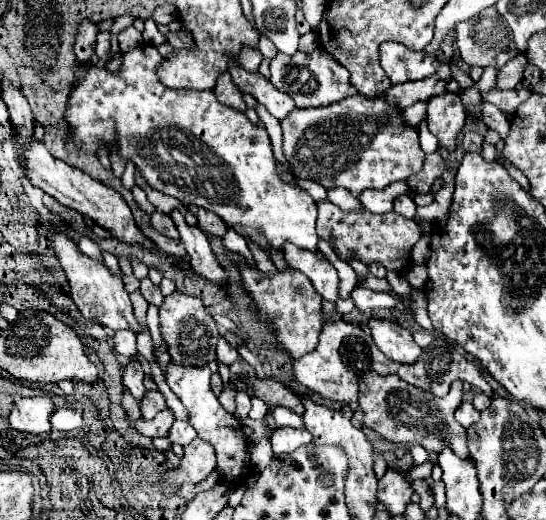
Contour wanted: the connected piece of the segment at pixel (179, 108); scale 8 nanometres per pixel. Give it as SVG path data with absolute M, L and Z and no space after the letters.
M142 44L122 54L122 66L118 74L110 74L106 68L88 64L86 76L78 80L66 102L64 122L70 128L72 140L66 144L66 150L98 154L98 148L104 142L108 152L116 148L124 162L132 162L150 188L178 198L186 208L194 204L214 212L246 242L254 242L264 252L268 252L268 248L282 250L286 242L292 242L294 246L306 248L310 252L318 252L318 236L314 228L316 202L306 190L286 184L276 174L272 146L266 130L252 124L242 112L220 104L214 96L214 90L172 90L162 86L154 76L158 60L162 60L160 52L150 44Z

